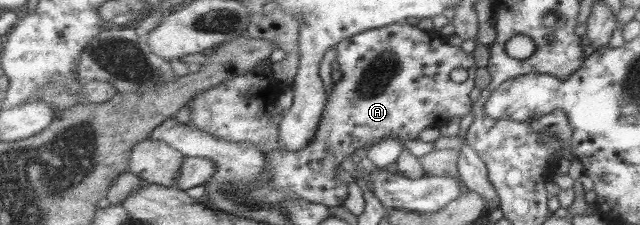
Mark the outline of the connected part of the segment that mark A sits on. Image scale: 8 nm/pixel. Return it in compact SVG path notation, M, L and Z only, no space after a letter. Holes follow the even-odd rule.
M415 21L393 23L391 26L365 31L345 39L345 42L338 46L338 61L343 78L331 93L317 139L301 152L278 152L269 155L269 166L263 179L263 183L269 182L277 190L287 190L291 194L299 195L299 199L325 204L332 208L345 205L345 201L349 199L349 187L345 181L339 179L337 166L349 155L352 157L357 149L365 147L366 142L383 138L417 140L428 127L441 128L451 120L451 117L466 117L471 111L469 93L475 87L477 71L471 53L445 43L438 33L417 27ZM457 68L463 68L469 73L464 82L457 83L451 80L449 75Z

